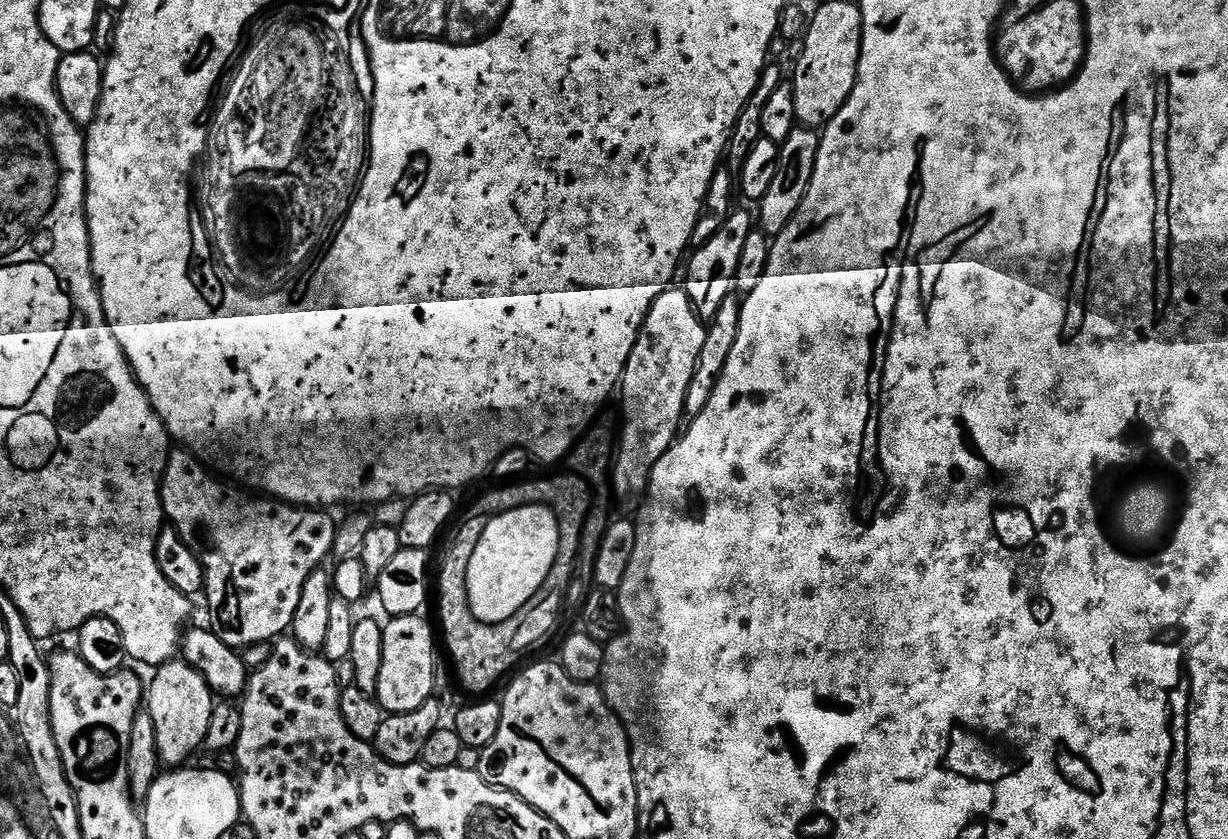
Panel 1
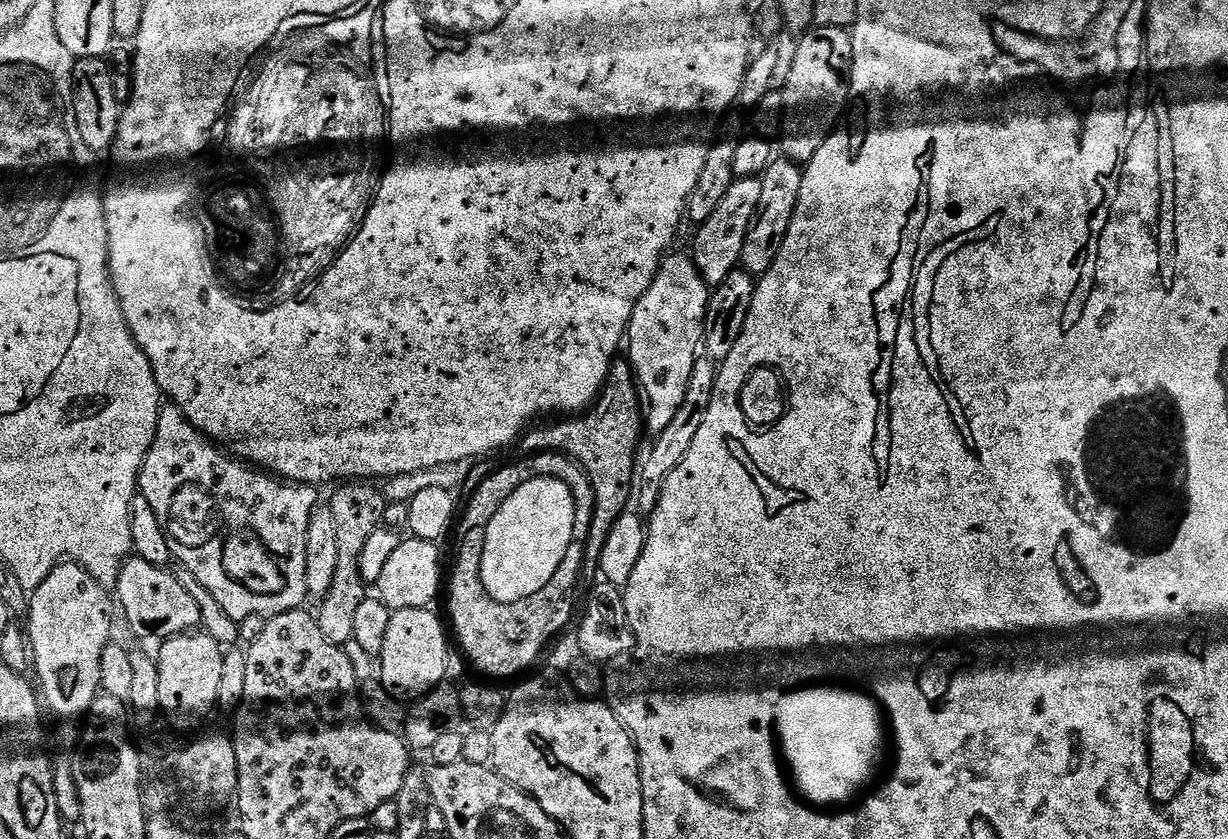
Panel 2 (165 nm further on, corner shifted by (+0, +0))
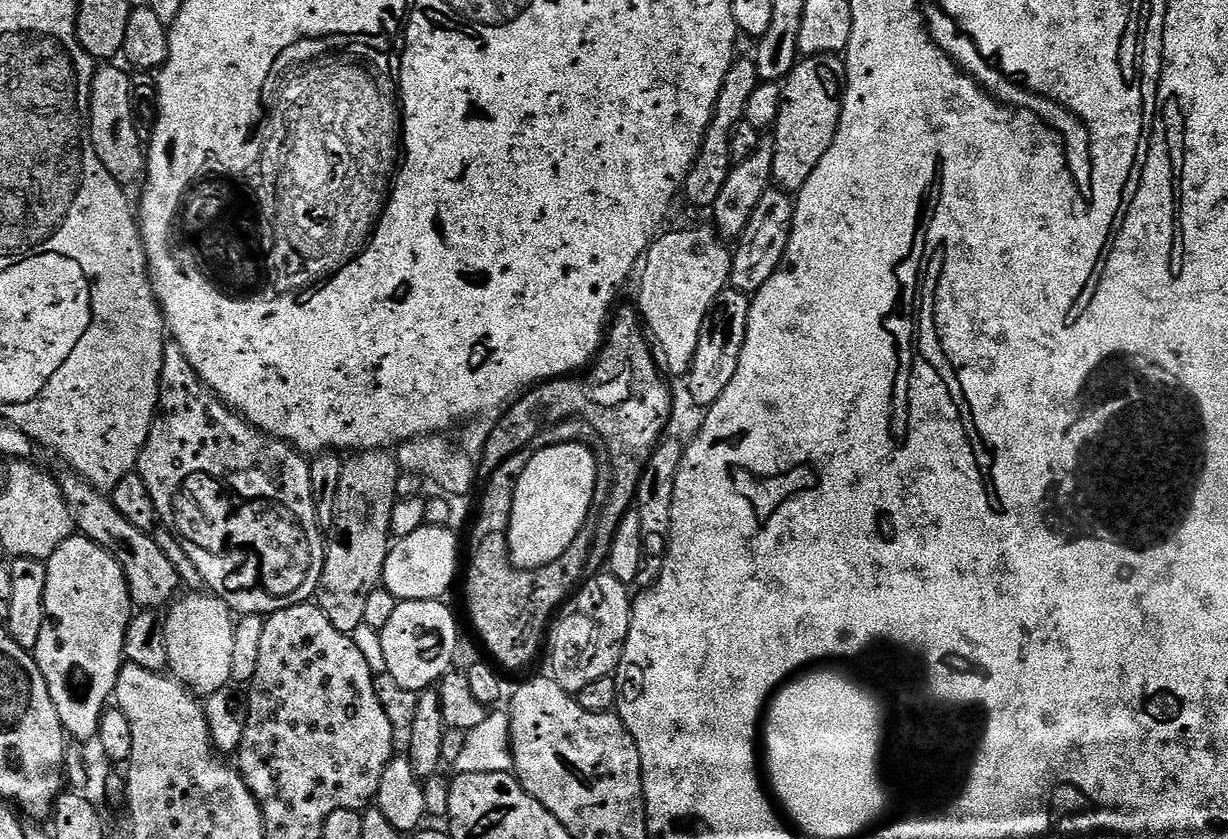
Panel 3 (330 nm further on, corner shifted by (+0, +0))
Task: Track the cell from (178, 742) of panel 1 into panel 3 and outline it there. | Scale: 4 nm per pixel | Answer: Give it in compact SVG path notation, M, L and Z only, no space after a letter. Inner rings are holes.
M201 590L193 596L186 597L185 600L179 600L167 609L168 617L165 615L162 620L166 638L167 671L193 696L207 698L214 694L214 690L229 687L232 679L230 666L234 651L236 620L226 602L207 591Z

